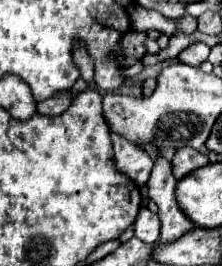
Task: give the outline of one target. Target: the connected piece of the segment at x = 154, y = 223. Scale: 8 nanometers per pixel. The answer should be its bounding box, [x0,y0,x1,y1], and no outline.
[134,206,160,242]

